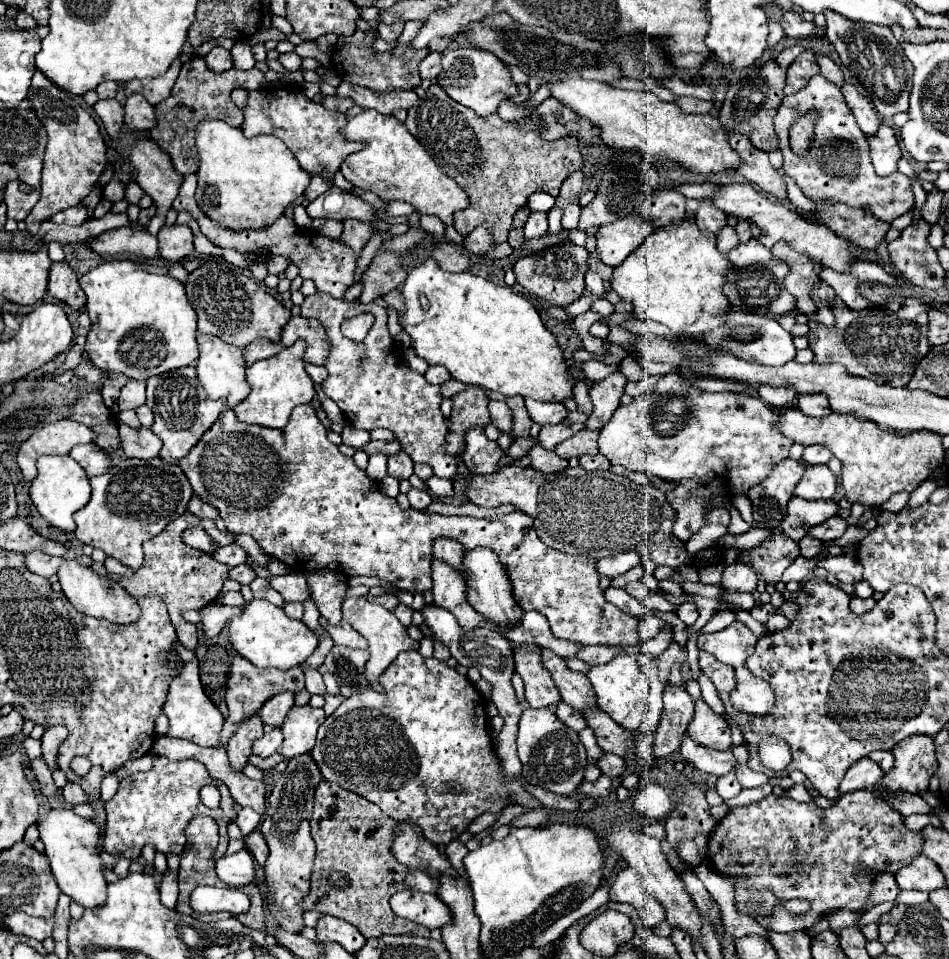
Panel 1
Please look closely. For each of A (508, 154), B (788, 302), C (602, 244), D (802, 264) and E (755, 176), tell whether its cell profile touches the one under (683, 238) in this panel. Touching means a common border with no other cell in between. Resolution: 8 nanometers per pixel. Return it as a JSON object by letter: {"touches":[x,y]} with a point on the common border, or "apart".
{"A":"apart","B":{"touches":[723,290]},"C":{"touches":[634,249]},"D":"apart","E":"apart"}

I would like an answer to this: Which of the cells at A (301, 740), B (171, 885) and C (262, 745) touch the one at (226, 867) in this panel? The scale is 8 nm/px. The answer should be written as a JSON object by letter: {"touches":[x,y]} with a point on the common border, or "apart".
{"A":"apart","B":"apart","C":"apart"}

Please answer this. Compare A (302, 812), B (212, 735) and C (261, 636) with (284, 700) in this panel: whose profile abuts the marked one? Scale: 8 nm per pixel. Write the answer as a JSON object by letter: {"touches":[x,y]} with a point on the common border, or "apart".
{"A":"apart","B":"apart","C":"apart"}

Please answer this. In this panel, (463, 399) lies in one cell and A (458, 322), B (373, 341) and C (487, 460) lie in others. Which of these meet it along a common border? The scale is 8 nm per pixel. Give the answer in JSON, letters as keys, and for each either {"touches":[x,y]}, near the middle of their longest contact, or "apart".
{"A":{"touches":[478,385]},"B":{"touches":[445,442]},"C":{"touches":[463,436]}}

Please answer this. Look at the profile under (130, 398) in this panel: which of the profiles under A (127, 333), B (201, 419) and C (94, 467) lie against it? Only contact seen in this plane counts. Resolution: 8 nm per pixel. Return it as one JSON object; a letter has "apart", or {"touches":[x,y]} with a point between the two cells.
{"A":{"touches":[137,379]},"B":{"touches":[146,393]},"C":"apart"}

